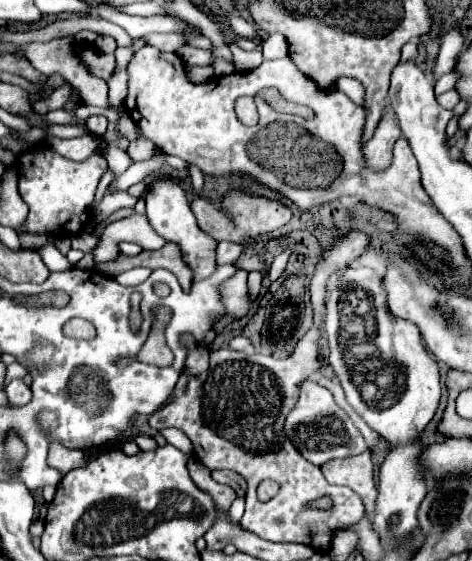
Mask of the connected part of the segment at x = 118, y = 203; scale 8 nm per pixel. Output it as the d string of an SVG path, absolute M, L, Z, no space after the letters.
M127 191L117 193L107 192L100 203L94 208L91 218L94 222L100 223L118 209L133 208L137 200L130 196Z

